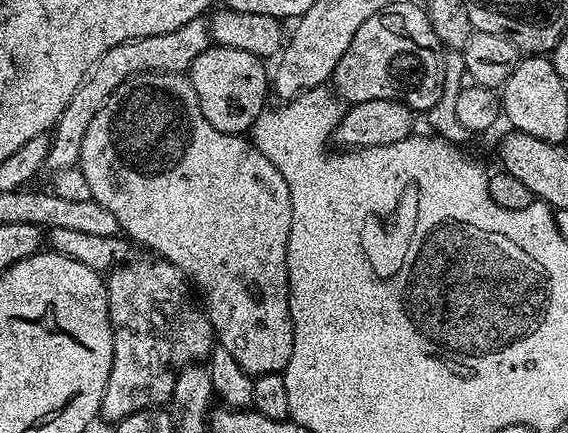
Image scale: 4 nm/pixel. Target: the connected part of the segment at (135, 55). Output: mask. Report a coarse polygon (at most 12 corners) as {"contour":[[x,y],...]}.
{"contour":[[202,18],[111,46],[51,129],[44,167],[78,167],[91,116],[144,72],[188,73],[211,46]]}

